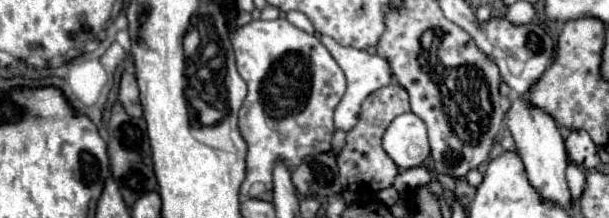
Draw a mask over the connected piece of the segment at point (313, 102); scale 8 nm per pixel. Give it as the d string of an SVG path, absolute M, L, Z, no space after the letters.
M284 18L272 22L252 20L250 24L236 28L232 32L232 46L236 52L238 72L248 84L248 96L240 108L240 132L248 142L246 180L240 192L242 200L246 200L254 182L262 182L268 192L272 190L272 170L276 162L284 162L288 170L294 170L306 156L328 152L332 148L334 110L346 92L346 78L318 36L296 28Z

